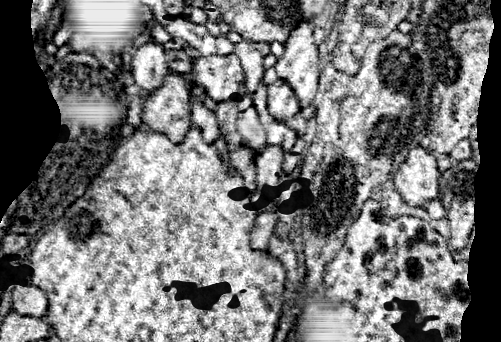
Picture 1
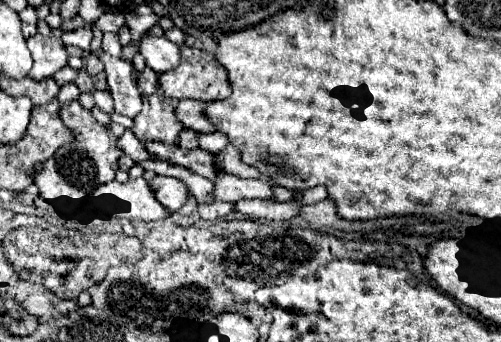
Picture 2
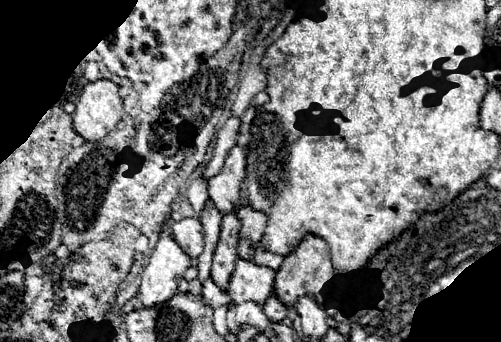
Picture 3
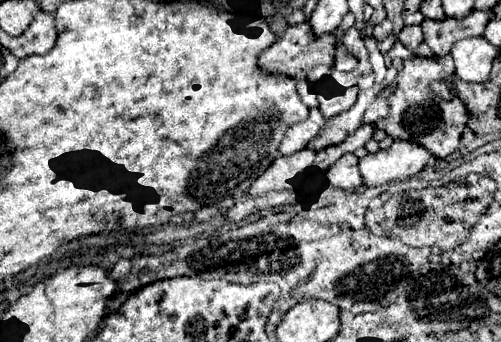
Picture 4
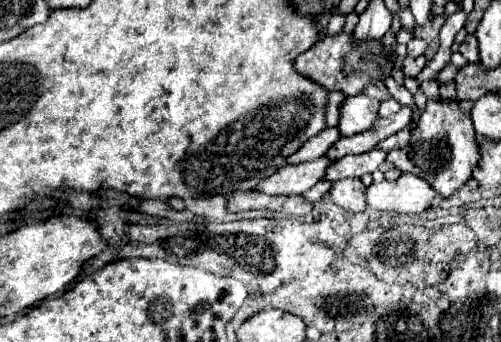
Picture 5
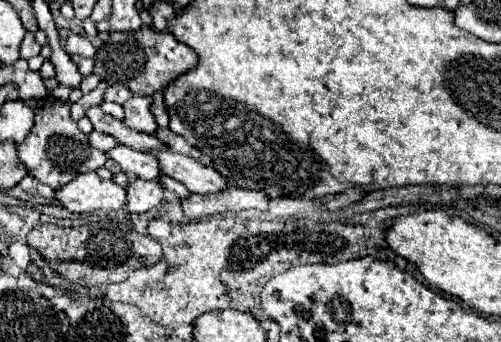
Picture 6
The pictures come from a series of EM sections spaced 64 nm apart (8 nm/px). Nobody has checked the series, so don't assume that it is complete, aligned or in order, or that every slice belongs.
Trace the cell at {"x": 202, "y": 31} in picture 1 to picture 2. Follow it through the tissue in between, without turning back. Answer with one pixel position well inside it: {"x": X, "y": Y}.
{"x": 119, "y": 74}

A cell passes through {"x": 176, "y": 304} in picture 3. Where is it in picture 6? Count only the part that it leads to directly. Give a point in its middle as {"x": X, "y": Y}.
{"x": 55, "y": 152}

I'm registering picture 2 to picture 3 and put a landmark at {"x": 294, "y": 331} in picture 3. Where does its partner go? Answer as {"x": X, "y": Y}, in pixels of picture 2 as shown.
{"x": 131, "y": 55}

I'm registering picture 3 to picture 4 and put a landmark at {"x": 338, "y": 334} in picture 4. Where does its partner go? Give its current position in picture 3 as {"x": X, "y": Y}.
{"x": 71, "y": 125}

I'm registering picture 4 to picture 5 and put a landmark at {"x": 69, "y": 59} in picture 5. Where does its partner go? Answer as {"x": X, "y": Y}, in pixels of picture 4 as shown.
{"x": 48, "y": 104}

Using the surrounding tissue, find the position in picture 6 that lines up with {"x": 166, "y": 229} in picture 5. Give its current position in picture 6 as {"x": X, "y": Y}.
{"x": 334, "y": 229}

